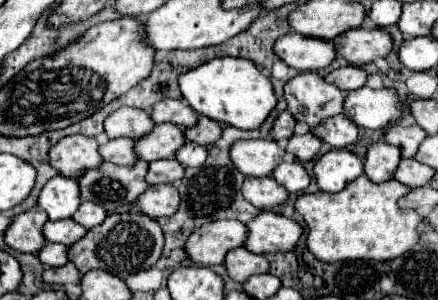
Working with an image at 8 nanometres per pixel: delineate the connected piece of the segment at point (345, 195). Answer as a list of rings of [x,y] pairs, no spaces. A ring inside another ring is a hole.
[[[360,175],[336,195],[328,195],[322,191],[300,195],[294,209],[302,215],[308,227],[308,251],[322,263],[348,259],[388,261],[404,255],[408,249],[412,249],[412,245],[416,245],[420,237],[416,227],[422,221],[416,211],[398,207],[398,199],[408,191],[410,187],[394,179],[386,183],[372,183],[366,175]]]

